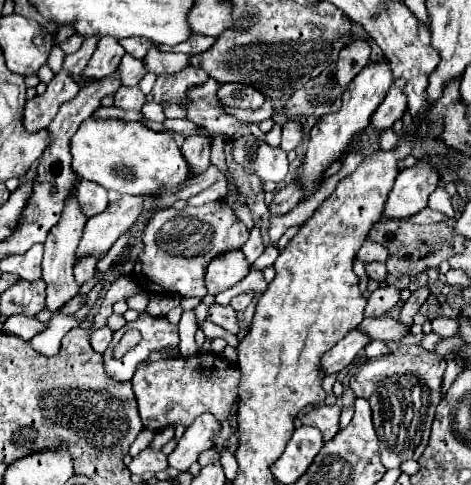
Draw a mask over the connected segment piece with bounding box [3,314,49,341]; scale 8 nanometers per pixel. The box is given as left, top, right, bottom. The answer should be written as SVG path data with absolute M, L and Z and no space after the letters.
M17 314L6 319L3 331L21 337L25 341L29 341L33 335L41 333L49 323L41 323L35 317L25 317L25 315Z

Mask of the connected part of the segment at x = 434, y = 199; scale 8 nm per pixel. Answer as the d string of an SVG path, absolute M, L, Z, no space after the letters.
M437 187L430 195L428 207L436 211L441 211L447 218L455 217L451 198L443 187Z

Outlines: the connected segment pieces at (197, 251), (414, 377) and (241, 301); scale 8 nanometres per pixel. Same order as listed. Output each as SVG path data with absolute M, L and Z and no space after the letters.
M215 201L215 203L205 203L201 207L185 207L181 211L177 209L165 209L159 211L151 217L151 221L147 223L145 229L145 251L139 259L139 285L143 287L143 291L147 293L177 293L181 297L205 297L207 289L205 289L205 267L209 263L209 259L225 253L225 251L233 251L233 249L241 249L241 245L247 241L249 233L247 227L243 225L243 221L237 219L237 215L233 213L233 209L225 203L225 201Z
M401 345L397 351L379 359L369 359L357 367L349 387L357 397L365 397L373 409L373 425L379 439L381 463L391 469L407 459L419 459L431 433L435 407L441 401L441 379L445 357L421 345Z
M254 291L240 294L232 298L230 305L236 312L244 311L252 302L254 296L255 296Z

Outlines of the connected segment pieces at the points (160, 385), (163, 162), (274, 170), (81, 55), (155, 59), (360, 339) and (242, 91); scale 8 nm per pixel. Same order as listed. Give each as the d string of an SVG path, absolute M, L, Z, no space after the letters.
M197 353L193 357L173 357L161 361L143 361L133 379L131 379L139 417L143 427L157 433L167 427L189 427L193 419L201 413L211 413L221 423L221 429L213 435L213 449L217 453L229 451L235 453L239 447L239 431L231 427L229 415L233 405L239 401L239 367L229 363L223 355L217 353Z
M87 119L81 123L77 133L71 139L71 155L73 155L73 169L81 179L89 179L105 187L107 191L119 191L127 195L153 195L157 191L173 191L179 185L187 183L191 179L191 167L185 161L181 149L177 147L175 139L169 133L157 133L147 129L143 123L135 121L119 121L119 119Z
M265 141L257 143L257 157L253 161L251 167L247 167L249 173L253 173L257 179L261 181L273 181L273 183L281 183L287 175L287 153L281 147L271 147Z
M85 39L81 49L77 53L71 53L71 55L65 55L65 61L63 61L63 69L69 71L69 75L73 77L73 81L79 81L81 79L81 73L85 69L85 65L89 63L95 47L97 47L97 41L99 39Z
M155 47L149 49L143 63L145 63L147 71L155 73L155 75L175 73L175 71L181 71L181 69L185 69L189 65L187 55L183 55L183 53L161 53Z
M361 331L347 333L347 337L343 337L333 349L329 349L321 357L321 371L325 375L343 371L367 343L369 343L369 339L367 339L367 335L361 335Z
M243 83L219 85L217 97L223 105L239 107L239 109L259 109L265 103L265 97L257 89Z

